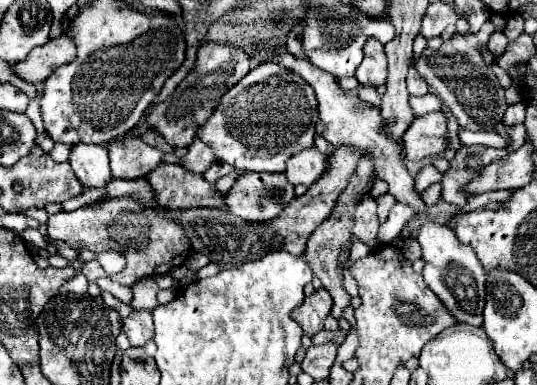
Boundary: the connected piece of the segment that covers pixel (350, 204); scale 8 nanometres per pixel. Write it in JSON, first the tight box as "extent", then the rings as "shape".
{"extent":[306,154,376,320],"shape":[[[366,154],[360,158],[358,162],[358,168],[356,172],[352,174],[350,182],[348,182],[348,188],[338,196],[330,216],[310,234],[308,238],[308,244],[306,244],[306,254],[308,254],[308,264],[312,266],[314,270],[314,276],[318,276],[322,280],[322,286],[328,290],[328,294],[332,296],[334,300],[334,306],[332,306],[332,316],[336,320],[342,320],[344,318],[344,310],[350,306],[350,294],[344,290],[342,286],[342,278],[338,274],[338,268],[340,268],[340,254],[342,252],[348,252],[352,250],[352,226],[354,226],[354,212],[362,200],[362,196],[370,190],[370,184],[372,184],[372,178],[376,174],[376,168],[374,168],[374,156],[372,154]]]}

